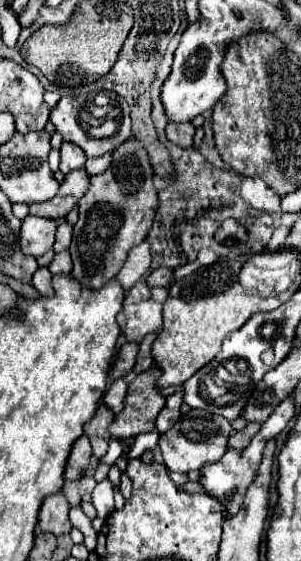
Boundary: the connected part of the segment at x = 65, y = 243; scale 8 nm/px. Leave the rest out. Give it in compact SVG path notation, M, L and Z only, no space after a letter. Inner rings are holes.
M61 221L57 225L57 235L55 235L55 245L53 245L53 251L59 253L59 251L65 251L71 243L71 223L67 221Z

